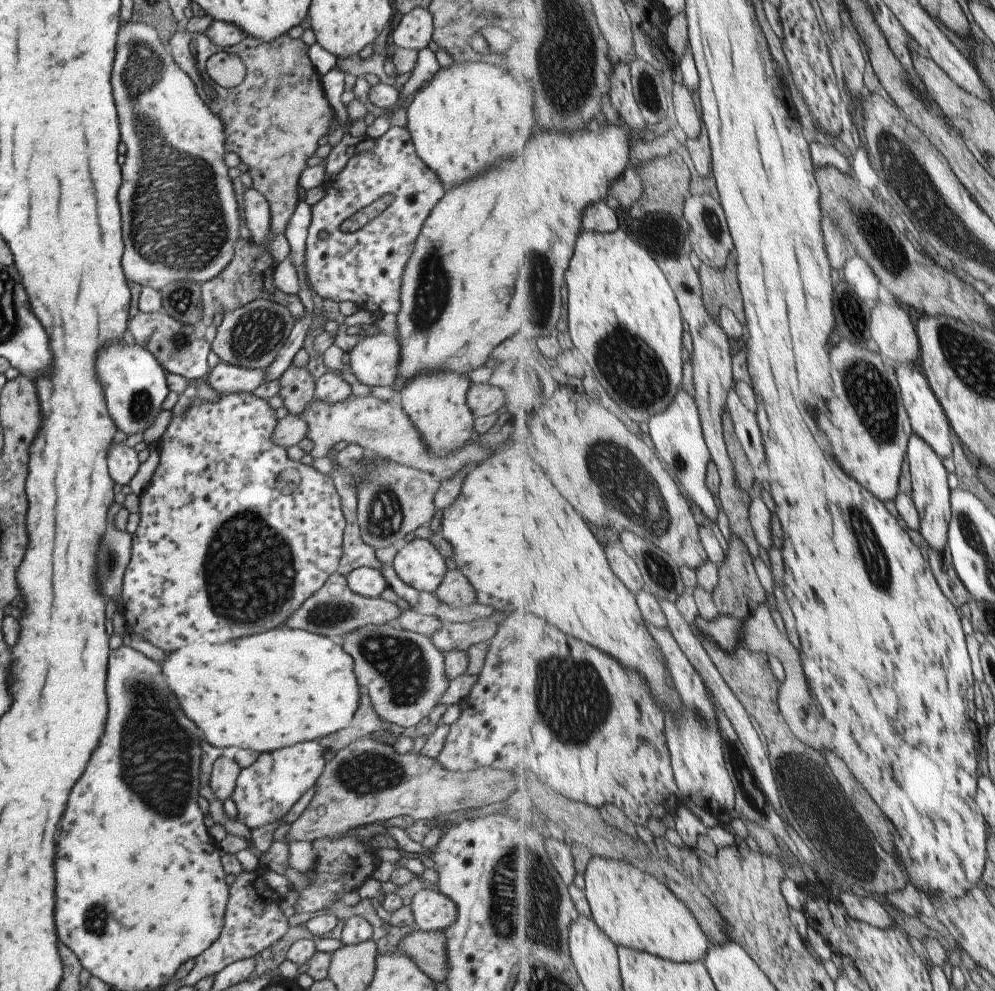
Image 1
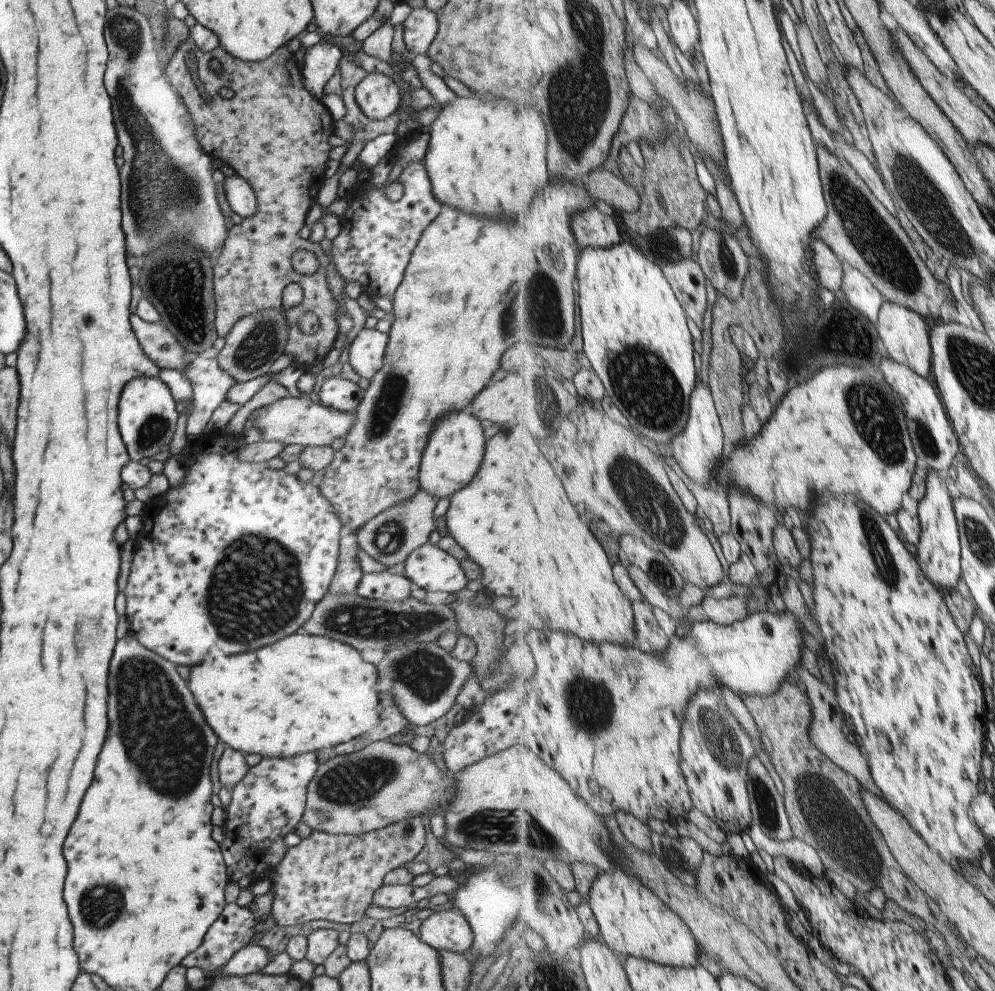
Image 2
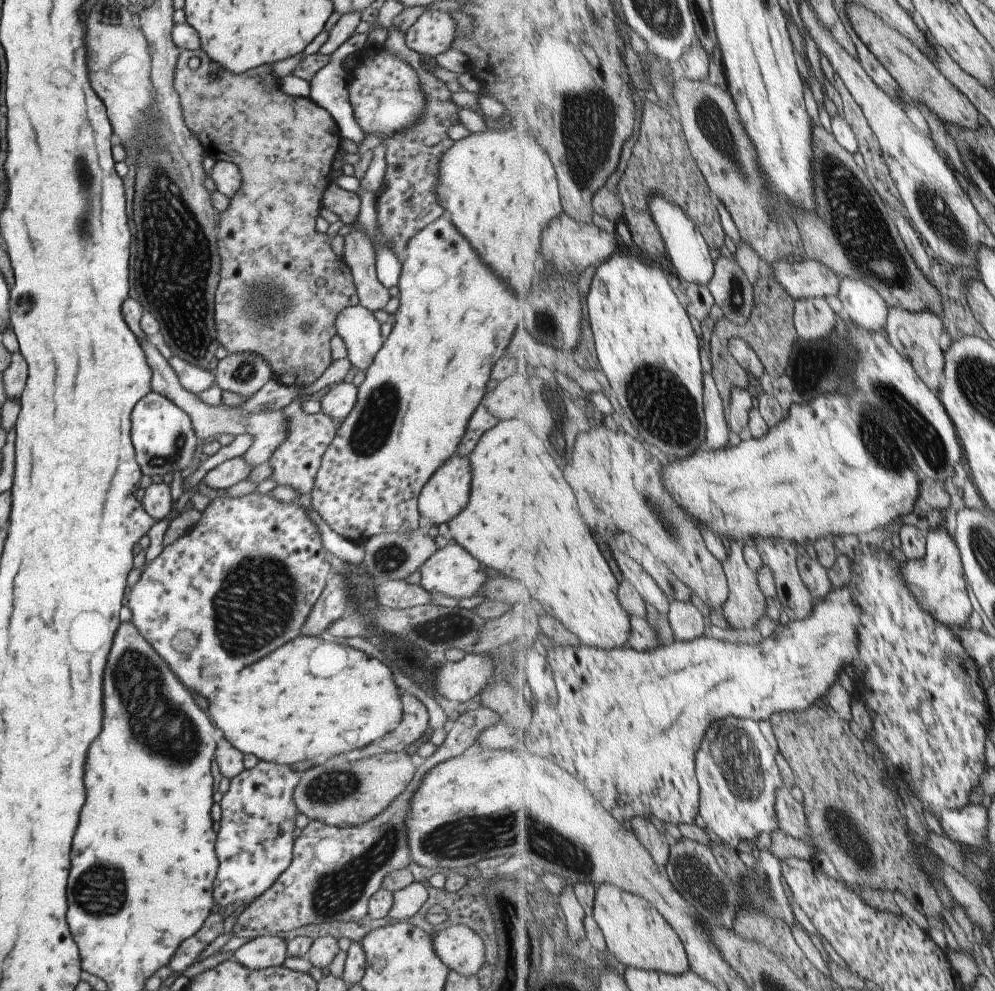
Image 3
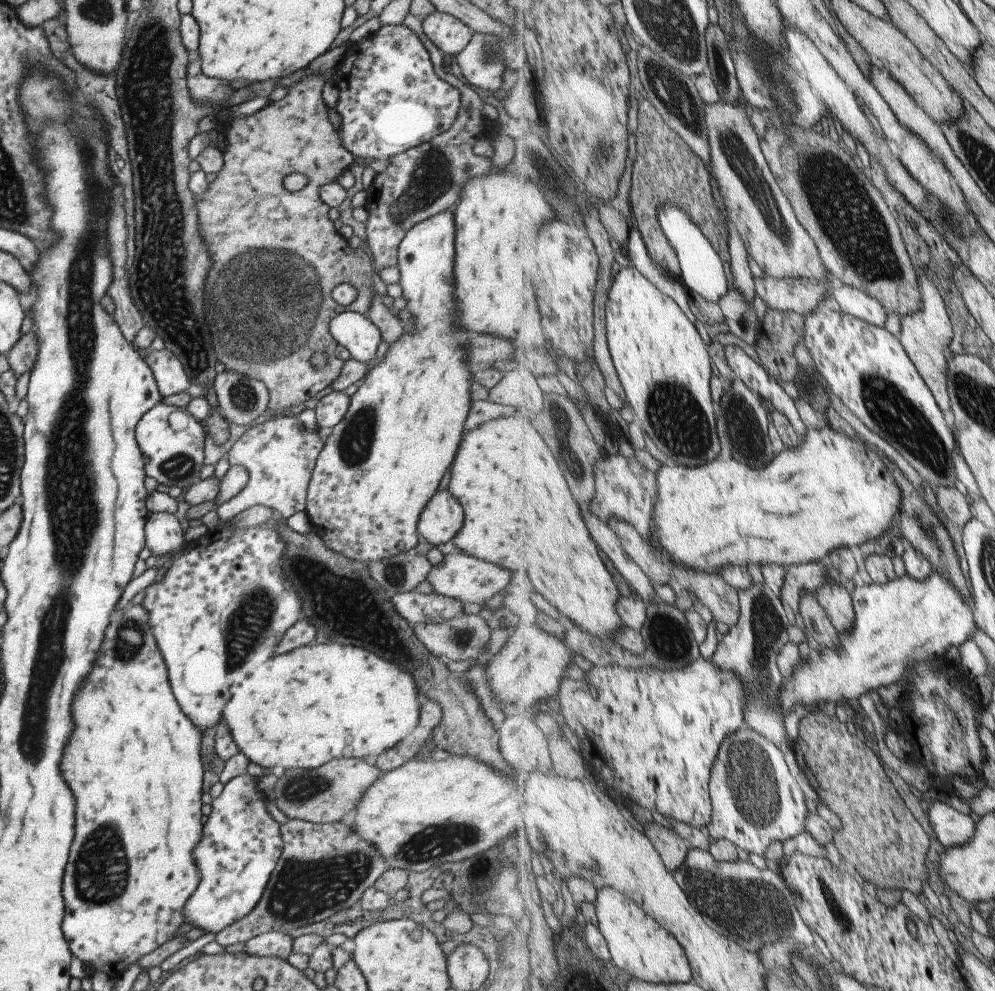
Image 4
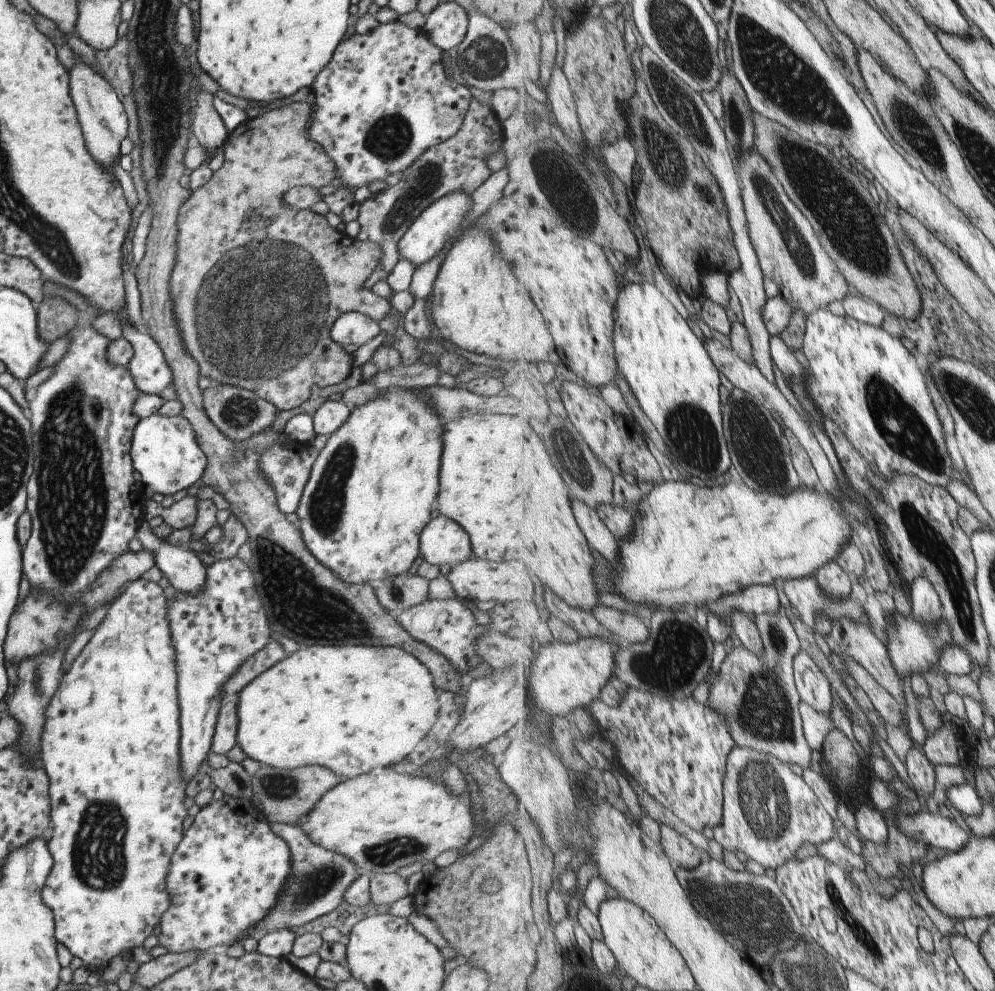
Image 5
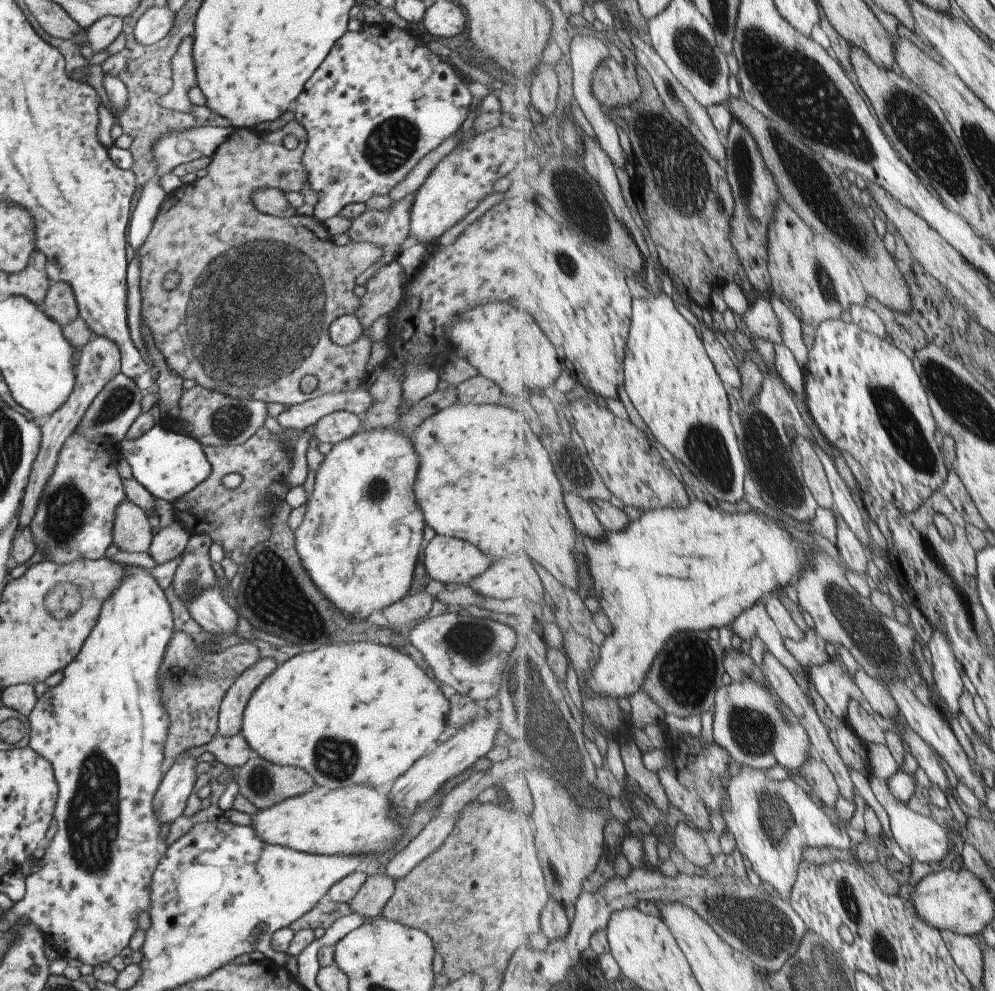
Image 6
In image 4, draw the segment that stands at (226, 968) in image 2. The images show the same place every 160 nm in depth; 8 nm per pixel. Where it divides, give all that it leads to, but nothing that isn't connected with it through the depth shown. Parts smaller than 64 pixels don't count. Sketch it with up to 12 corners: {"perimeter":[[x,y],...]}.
{"perimeter":[[269,931],[245,943],[243,951],[286,959],[292,952],[287,933]]}

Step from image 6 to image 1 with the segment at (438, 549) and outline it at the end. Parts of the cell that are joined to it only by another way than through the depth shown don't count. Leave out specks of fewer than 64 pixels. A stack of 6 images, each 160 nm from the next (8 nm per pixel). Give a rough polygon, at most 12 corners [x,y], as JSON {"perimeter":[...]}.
{"perimeter":[[421,373],[399,387],[425,449],[448,457],[472,436],[467,376]]}

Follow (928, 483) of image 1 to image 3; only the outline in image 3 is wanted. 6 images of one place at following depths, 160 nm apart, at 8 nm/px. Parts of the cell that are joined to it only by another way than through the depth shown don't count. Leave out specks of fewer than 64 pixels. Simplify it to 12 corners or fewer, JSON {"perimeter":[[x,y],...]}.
{"perimeter":[[943,520],[925,558],[902,564],[913,596],[961,631],[974,613],[960,548]]}

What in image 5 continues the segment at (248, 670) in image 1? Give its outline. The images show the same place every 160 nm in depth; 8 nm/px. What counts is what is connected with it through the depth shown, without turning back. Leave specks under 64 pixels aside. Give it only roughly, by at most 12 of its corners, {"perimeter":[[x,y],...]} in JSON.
{"perimeter":[[309,645],[244,686],[236,743],[343,781],[439,714],[389,645]]}

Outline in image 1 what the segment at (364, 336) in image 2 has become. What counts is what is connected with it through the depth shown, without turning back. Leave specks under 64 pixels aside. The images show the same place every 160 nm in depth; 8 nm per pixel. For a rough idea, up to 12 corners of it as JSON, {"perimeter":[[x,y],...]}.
{"perimeter":[[377,333],[348,353],[367,386],[397,388],[395,334]]}

